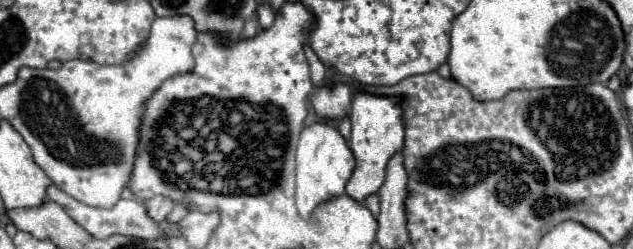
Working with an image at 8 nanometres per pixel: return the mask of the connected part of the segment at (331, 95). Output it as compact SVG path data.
M337 83L333 89L319 89L311 95L311 103L319 117L341 119L347 115L347 107L351 103L351 87Z

